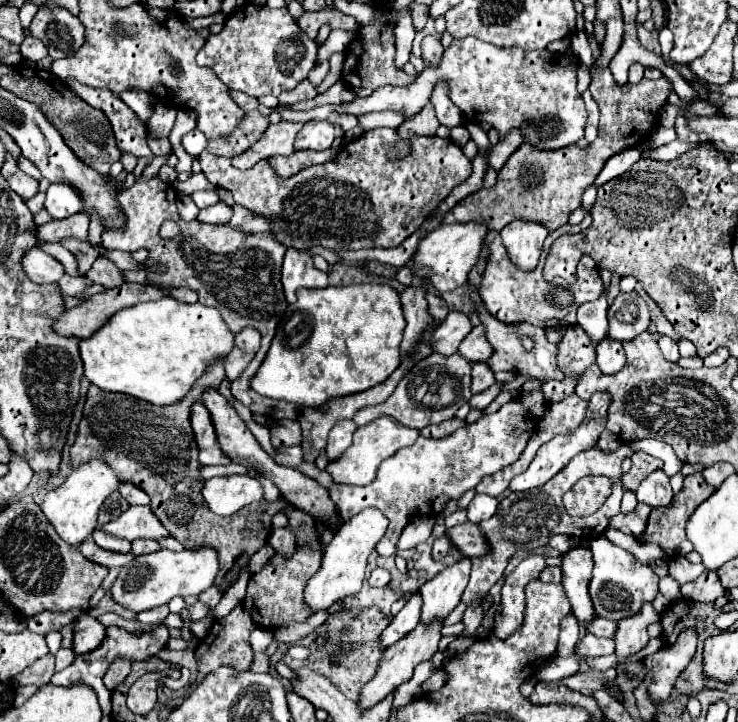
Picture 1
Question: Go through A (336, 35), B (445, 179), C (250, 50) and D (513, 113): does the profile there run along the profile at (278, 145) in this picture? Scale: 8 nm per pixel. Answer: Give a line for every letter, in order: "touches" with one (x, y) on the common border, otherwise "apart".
A: apart
B: touches (245, 169)
C: apart
D: touches (293, 122)

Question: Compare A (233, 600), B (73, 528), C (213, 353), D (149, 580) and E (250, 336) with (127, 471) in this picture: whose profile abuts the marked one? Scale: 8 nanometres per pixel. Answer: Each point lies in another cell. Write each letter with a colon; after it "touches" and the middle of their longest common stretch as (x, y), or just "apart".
A: touches (236, 579)
B: touches (105, 465)
C: touches (151, 402)
D: touches (216, 554)
E: touches (225, 371)

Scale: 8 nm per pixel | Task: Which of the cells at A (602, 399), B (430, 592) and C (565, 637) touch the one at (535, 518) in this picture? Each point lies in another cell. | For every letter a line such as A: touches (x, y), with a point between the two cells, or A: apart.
A: touches (556, 473)
B: touches (468, 579)
C: apart

